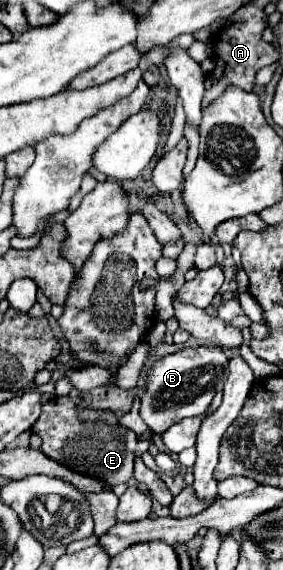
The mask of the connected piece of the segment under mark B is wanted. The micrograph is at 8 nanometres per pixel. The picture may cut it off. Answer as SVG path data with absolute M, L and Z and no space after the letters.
M193 346L183 348L175 354L167 354L147 370L139 416L151 428L153 434L163 434L167 428L181 422L183 418L203 416L213 396L223 390L227 376L229 360L225 352L217 346Z

